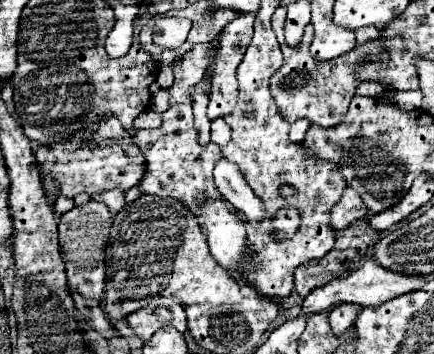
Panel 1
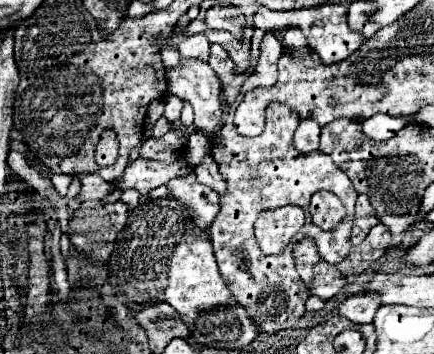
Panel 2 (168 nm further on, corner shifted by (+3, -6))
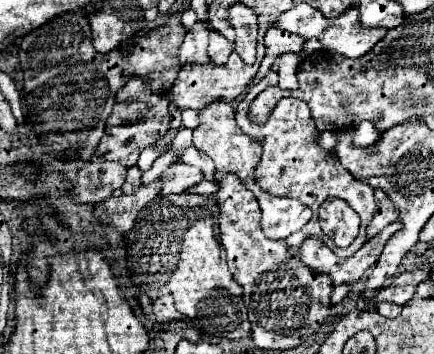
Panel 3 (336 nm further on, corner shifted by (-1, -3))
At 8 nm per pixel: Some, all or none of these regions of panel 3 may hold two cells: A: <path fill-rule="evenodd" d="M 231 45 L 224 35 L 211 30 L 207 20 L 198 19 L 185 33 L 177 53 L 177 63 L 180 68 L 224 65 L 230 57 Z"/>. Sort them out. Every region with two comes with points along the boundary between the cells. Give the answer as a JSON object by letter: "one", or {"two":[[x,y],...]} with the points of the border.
{"A":{"two":[[211,30],[207,39],[206,52],[214,63]]}}

